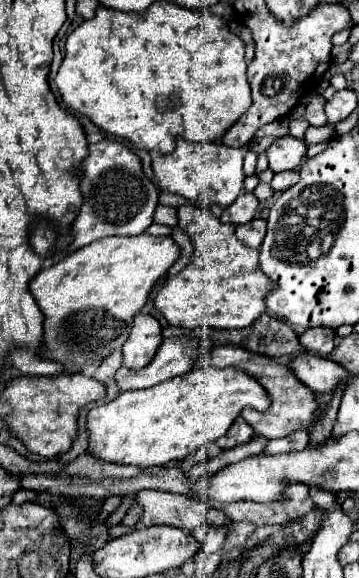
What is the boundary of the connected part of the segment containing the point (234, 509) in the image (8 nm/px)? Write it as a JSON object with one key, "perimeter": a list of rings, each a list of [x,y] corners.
{"perimeter":[[[294,484],[286,490],[284,502],[274,504],[256,504],[256,502],[232,502],[232,504],[212,504],[218,510],[224,510],[232,520],[244,520],[254,526],[264,524],[284,524],[296,518],[302,518],[314,510],[314,502],[308,494],[308,486]]]}

